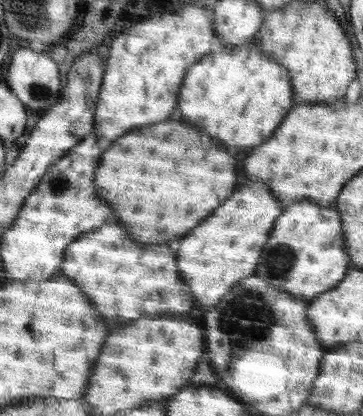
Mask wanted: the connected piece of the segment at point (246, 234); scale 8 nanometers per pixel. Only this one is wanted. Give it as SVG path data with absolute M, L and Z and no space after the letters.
M248 181L239 187L229 199L226 199L217 210L211 214L201 225L194 227L189 234L180 238L176 242L177 266L182 282L190 288L190 293L195 301L195 307L189 311L194 316L209 312L209 309L222 302L222 298L230 293L235 283L242 279L253 276L261 261L261 250L266 245L271 233L273 233L274 223L283 213L284 205L272 195L270 189L260 181Z

